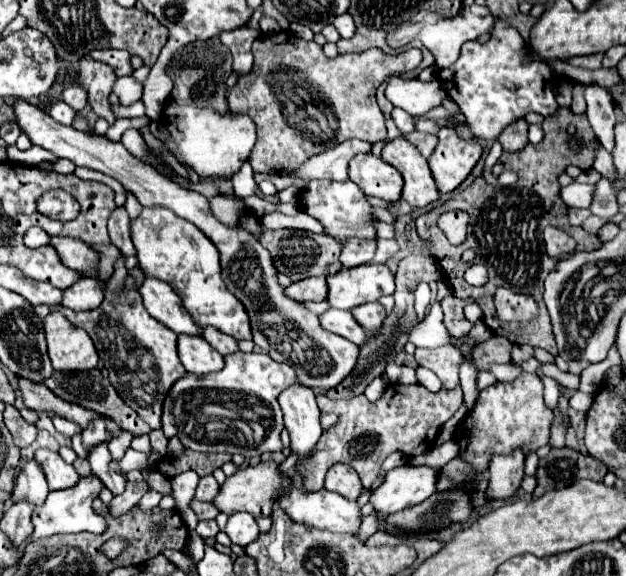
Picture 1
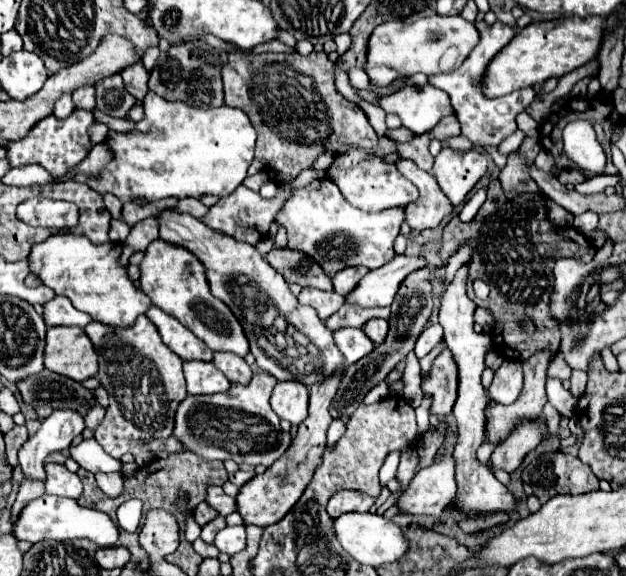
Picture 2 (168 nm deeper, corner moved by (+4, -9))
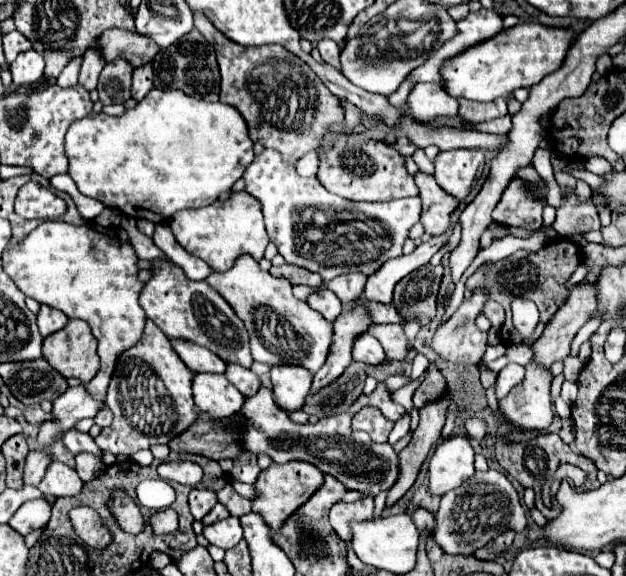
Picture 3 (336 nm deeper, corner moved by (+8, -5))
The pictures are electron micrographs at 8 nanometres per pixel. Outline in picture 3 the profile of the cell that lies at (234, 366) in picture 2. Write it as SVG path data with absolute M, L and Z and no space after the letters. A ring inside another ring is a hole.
M228 363L224 375L242 395L252 395L260 387L260 379L250 369L236 363Z

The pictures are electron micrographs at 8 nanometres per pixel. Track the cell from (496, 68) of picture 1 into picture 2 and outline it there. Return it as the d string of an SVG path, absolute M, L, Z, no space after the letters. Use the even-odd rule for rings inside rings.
M476 21L476 29L480 33L480 41L478 45L470 51L470 55L464 59L464 63L450 71L450 73L438 73L438 75L430 75L428 77L428 83L446 91L452 99L452 107L456 111L456 117L462 125L462 135L466 135L474 147L480 147L480 145L500 145L502 139L506 139L508 135L512 135L516 131L516 115L526 111L526 107L532 103L534 99L534 89L528 87L528 89L520 89L520 91L514 91L510 95L504 95L504 97L496 97L496 99L488 99L484 93L482 93L482 87L480 87L480 81L482 81L482 75L484 75L484 69L488 67L488 63L494 59L494 55L504 47L508 45L508 41L514 37L514 31L496 21L494 25L486 25L484 21Z

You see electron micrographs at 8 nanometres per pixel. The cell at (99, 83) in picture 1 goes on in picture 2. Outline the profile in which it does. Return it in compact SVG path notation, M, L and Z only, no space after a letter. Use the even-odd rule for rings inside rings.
M118 73L96 83L96 101L96 107L112 117L124 117L136 103L136 99L124 89L122 77Z

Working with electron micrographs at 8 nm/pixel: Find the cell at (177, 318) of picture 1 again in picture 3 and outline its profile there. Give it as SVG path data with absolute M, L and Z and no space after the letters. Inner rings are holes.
M172 339L172 349L178 353L178 357L188 365L190 371L210 371L210 373L224 373L224 361L216 357L216 353L210 353L210 349L204 349L192 341L186 339Z

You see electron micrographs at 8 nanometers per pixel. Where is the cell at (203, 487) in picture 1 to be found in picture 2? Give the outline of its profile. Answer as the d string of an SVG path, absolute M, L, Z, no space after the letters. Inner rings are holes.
M210 487L208 489L208 497L206 501L220 513L220 515L230 515L230 513L236 513L236 499L234 497L228 497L222 487Z

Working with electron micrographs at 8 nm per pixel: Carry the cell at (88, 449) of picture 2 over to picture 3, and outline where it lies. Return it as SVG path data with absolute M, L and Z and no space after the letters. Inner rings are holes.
M70 429L68 433L64 433L64 445L68 447L68 451L72 455L86 451L86 453L92 453L94 457L102 459L102 449L94 443L94 439L88 433L80 433L76 429Z

